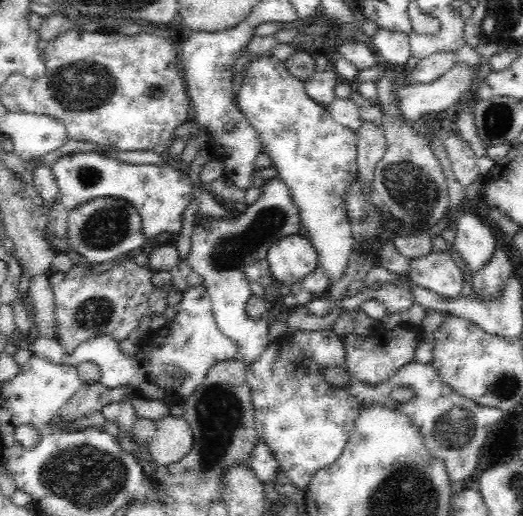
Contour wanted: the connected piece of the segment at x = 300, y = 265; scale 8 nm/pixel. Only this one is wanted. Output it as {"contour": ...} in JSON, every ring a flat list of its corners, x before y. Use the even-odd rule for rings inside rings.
{"contour":[[289,235,271,245,267,263,271,275,281,285,293,285,321,267,321,259,307,237]]}

